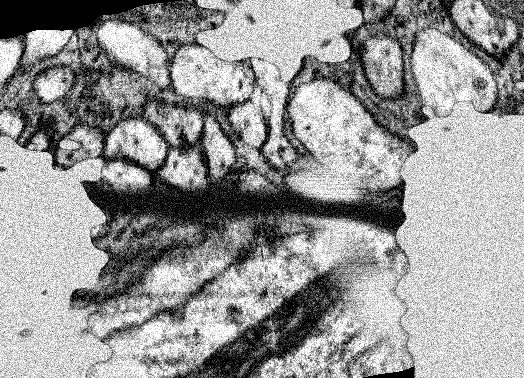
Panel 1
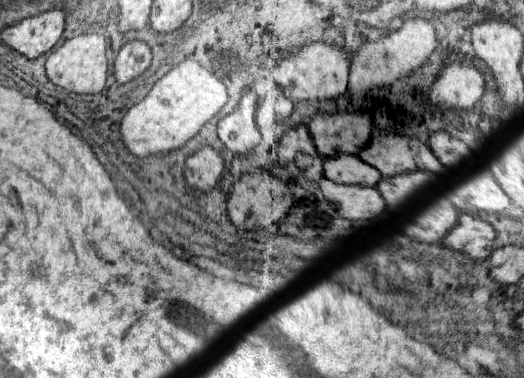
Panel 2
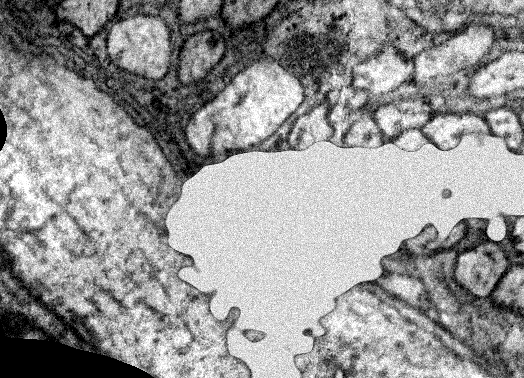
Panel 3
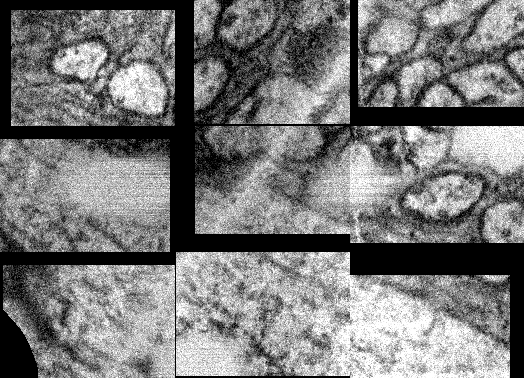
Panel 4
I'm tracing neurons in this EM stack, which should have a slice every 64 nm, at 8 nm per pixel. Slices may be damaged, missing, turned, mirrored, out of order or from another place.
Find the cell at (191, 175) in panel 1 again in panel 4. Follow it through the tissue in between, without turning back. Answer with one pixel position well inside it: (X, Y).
(440, 100)

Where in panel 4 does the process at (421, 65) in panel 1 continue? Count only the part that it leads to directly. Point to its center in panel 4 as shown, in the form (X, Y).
(139, 86)

